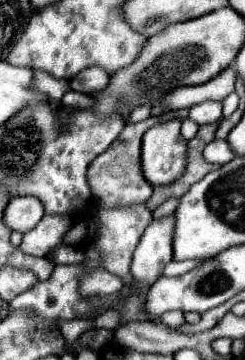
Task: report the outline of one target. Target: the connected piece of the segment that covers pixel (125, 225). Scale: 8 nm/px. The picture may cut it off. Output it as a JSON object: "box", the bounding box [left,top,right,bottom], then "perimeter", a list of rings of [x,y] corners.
{"box":[91,205,153,283],"perimeter":[[[133,205],[133,207],[117,207],[117,209],[99,209],[95,215],[95,223],[97,223],[97,235],[91,241],[91,247],[97,247],[97,251],[101,251],[101,255],[105,255],[105,263],[103,269],[109,271],[111,275],[117,275],[123,283],[131,283],[131,255],[143,235],[143,231],[147,229],[147,225],[153,221],[151,211],[145,205]]]}

